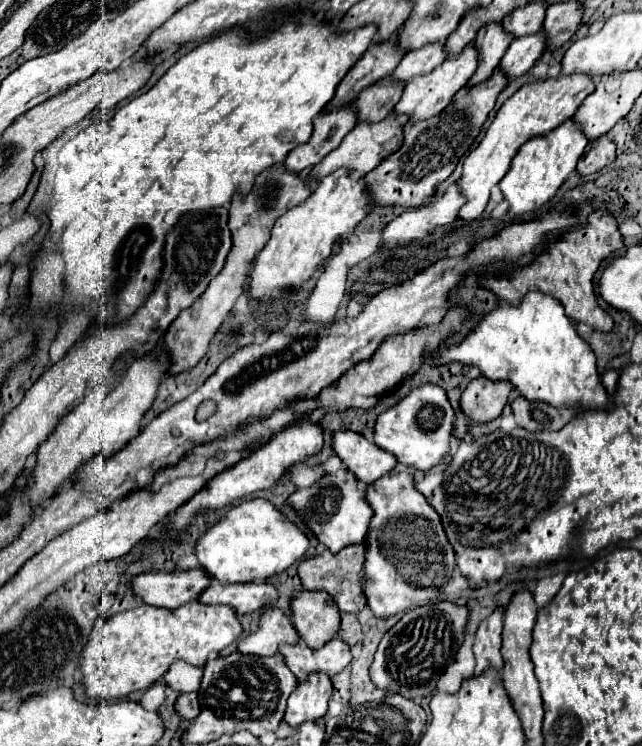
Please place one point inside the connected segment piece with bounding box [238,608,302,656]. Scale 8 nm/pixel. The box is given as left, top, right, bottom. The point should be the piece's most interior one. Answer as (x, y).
(276, 628)

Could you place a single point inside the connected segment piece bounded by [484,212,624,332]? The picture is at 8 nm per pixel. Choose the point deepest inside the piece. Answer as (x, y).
(565, 270)

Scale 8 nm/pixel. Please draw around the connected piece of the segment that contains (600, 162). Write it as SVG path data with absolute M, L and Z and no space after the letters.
M606 136L598 138L596 142L590 142L588 150L584 152L584 158L580 158L580 162L578 162L578 168L576 168L578 174L590 176L590 174L596 174L602 168L610 166L616 158L614 150L616 150L614 142L610 142Z

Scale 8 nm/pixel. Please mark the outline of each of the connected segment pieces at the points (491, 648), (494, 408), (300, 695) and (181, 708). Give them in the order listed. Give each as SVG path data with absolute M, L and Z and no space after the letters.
M496 606L494 612L480 624L474 636L474 656L476 656L476 674L482 674L488 666L496 666L498 670L504 666L500 656L502 644L502 614L504 608Z
M478 376L464 388L460 404L464 414L474 422L490 422L502 414L510 392L510 382L492 382L486 376Z
M324 672L312 674L308 682L298 684L298 688L288 698L288 708L284 720L290 726L300 726L308 720L318 720L328 712L328 702L334 694L332 682Z
M190 692L190 694L180 694L176 700L176 710L184 716L184 718L196 718L200 714L200 704L198 704L198 694Z

